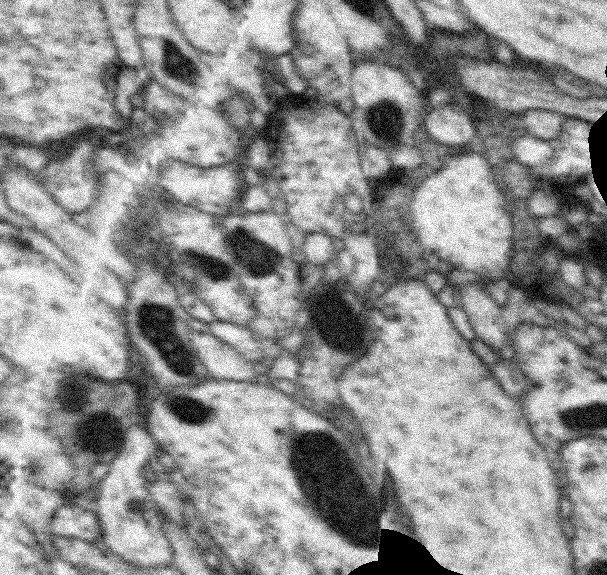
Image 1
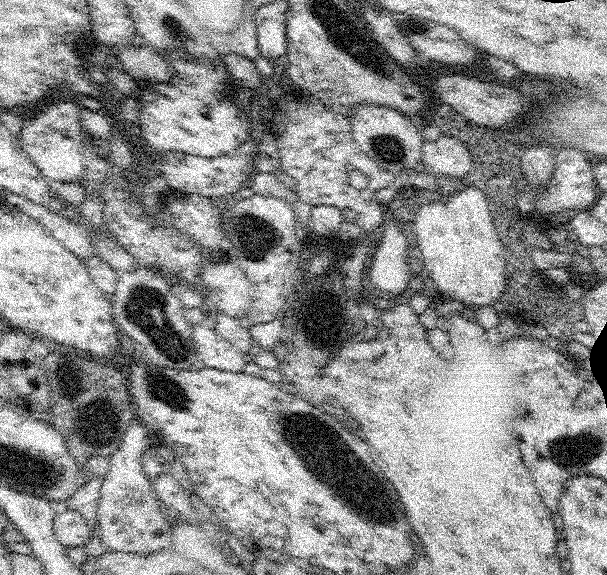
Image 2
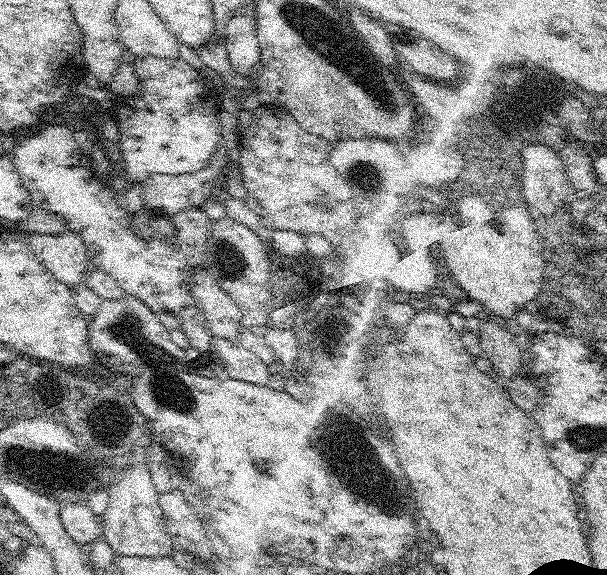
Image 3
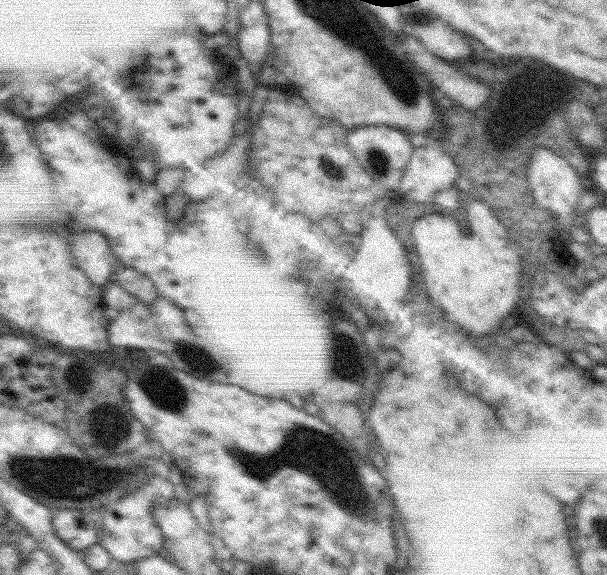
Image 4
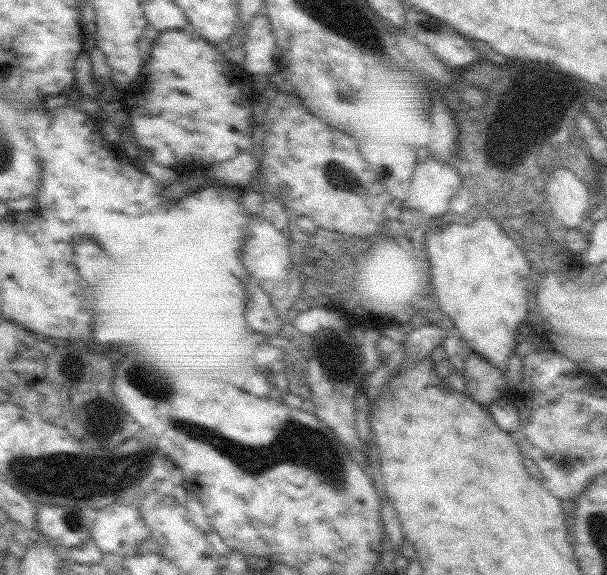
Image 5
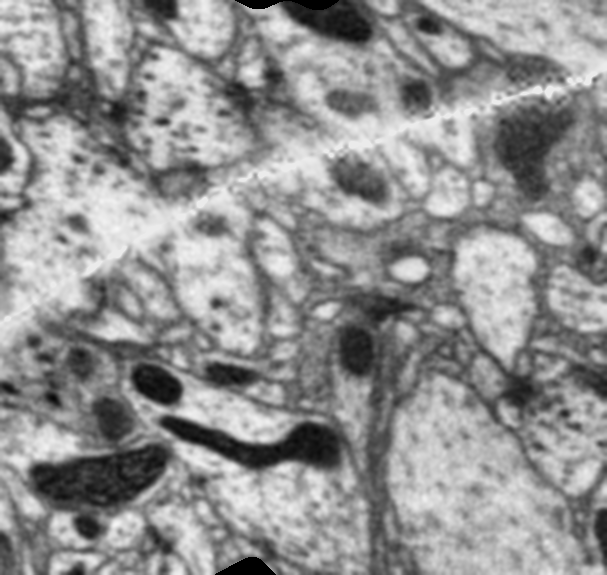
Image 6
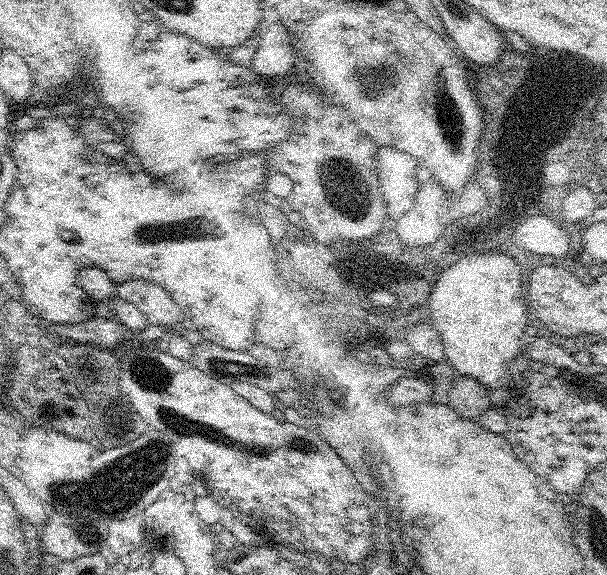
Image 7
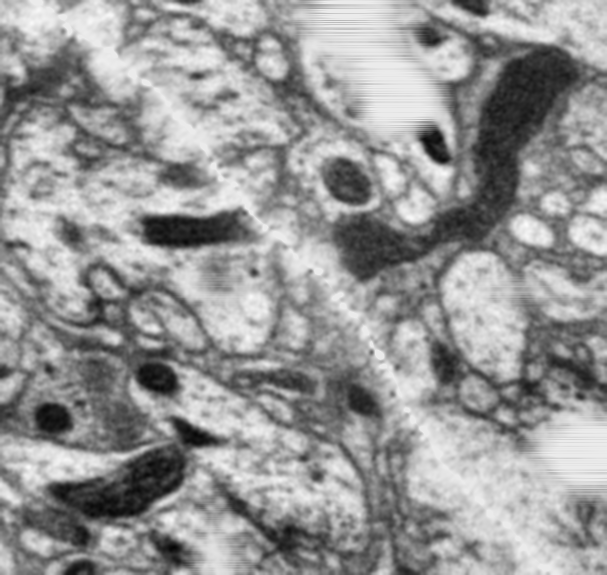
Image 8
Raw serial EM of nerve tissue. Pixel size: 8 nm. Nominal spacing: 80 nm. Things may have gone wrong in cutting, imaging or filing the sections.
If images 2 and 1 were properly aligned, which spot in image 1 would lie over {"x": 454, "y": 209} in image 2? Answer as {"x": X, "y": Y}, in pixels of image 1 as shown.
{"x": 455, "y": 186}

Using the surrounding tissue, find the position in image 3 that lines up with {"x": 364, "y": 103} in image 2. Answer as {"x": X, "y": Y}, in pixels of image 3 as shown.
{"x": 347, "y": 118}

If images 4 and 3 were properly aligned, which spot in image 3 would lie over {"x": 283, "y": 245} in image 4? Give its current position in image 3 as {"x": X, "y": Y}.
{"x": 255, "y": 255}

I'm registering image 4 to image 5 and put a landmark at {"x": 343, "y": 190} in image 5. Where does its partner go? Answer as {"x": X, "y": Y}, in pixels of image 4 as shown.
{"x": 336, "y": 184}

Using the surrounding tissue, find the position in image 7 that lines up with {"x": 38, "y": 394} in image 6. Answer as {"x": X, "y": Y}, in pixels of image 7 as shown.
{"x": 52, "y": 403}

